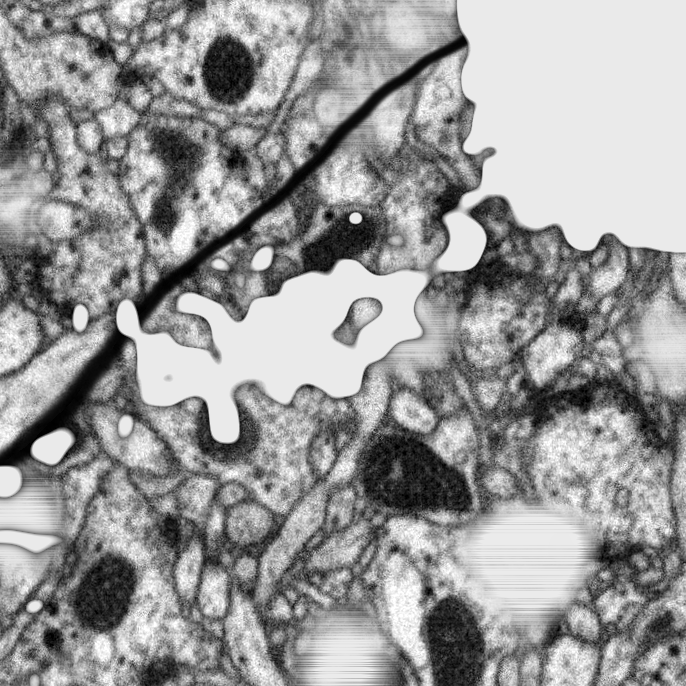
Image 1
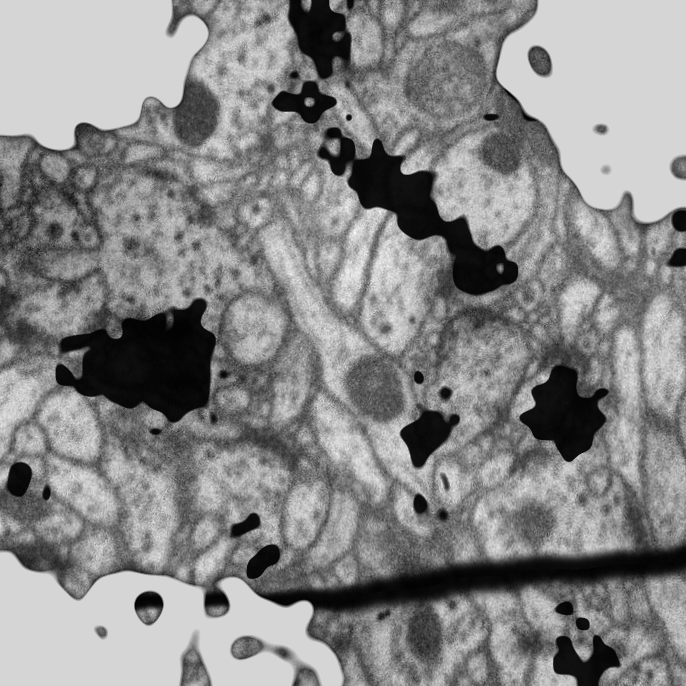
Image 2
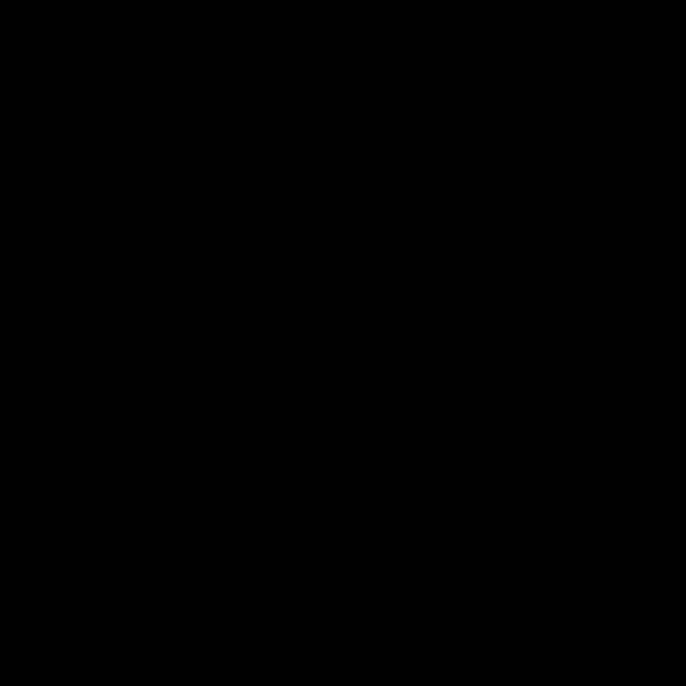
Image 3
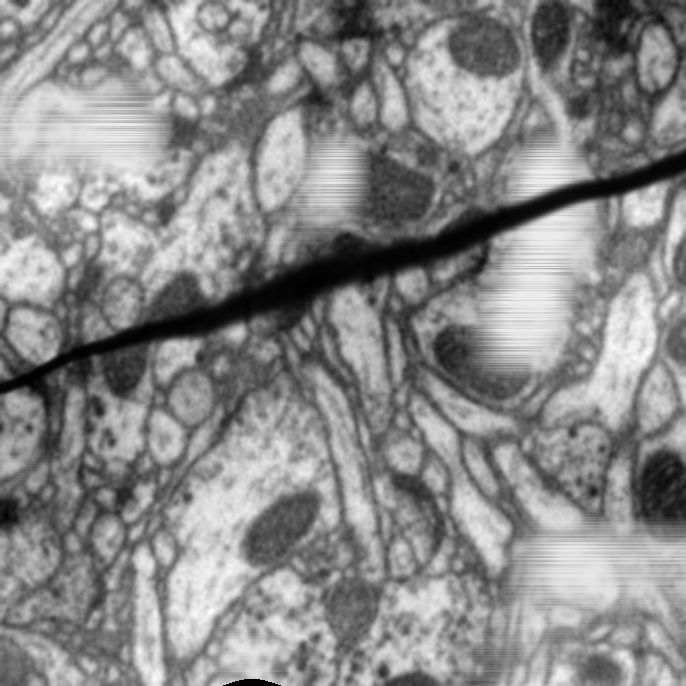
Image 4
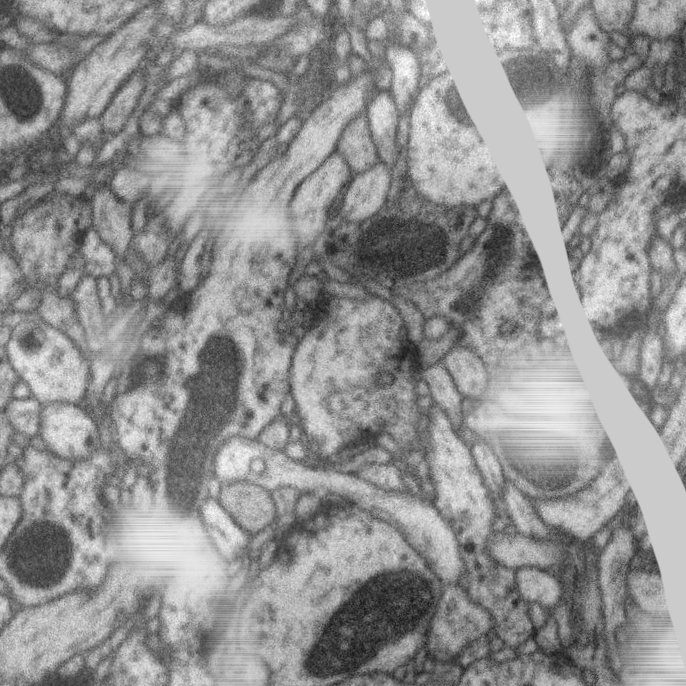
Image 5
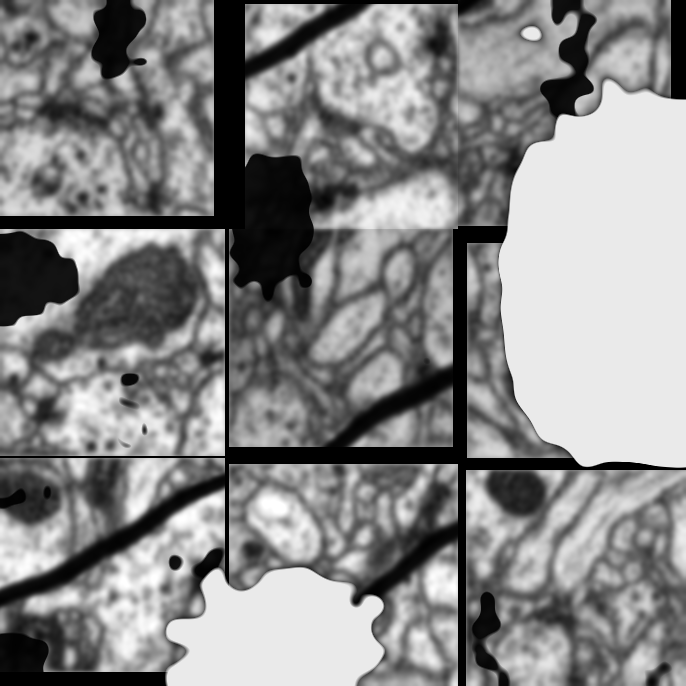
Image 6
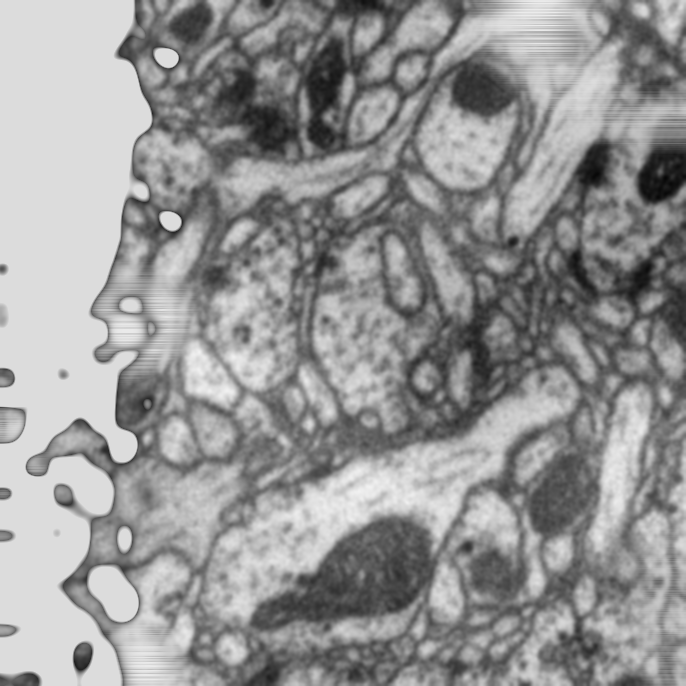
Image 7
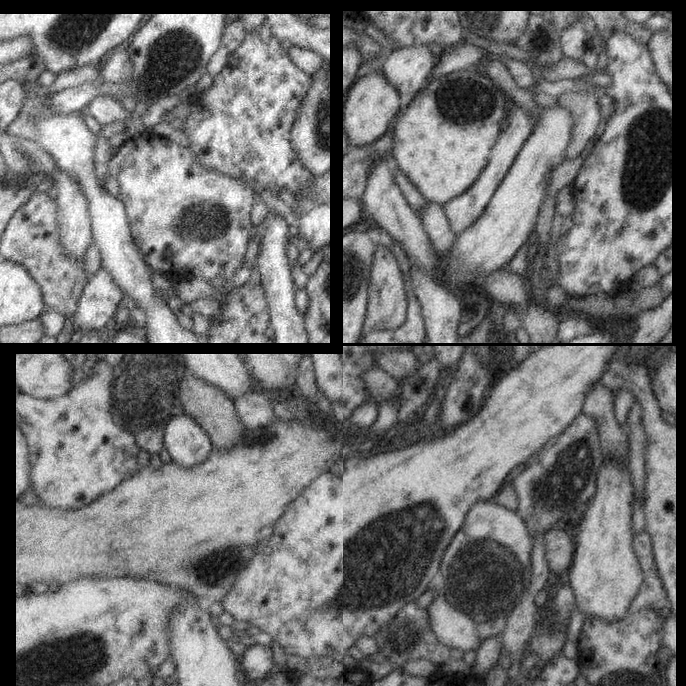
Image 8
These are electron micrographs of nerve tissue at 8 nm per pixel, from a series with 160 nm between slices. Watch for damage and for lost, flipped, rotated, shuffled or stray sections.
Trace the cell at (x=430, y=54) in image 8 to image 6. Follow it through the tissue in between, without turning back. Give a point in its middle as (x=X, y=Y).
(x=398, y=275)

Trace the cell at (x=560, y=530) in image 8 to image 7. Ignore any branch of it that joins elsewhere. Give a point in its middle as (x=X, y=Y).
(x=557, y=552)

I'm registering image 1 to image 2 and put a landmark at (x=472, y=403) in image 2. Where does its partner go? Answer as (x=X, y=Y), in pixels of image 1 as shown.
(x=492, y=336)

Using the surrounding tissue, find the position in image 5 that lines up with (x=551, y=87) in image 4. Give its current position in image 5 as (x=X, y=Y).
(x=597, y=113)

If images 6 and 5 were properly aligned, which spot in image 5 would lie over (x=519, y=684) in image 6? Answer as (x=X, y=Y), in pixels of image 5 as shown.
(x=39, y=283)

